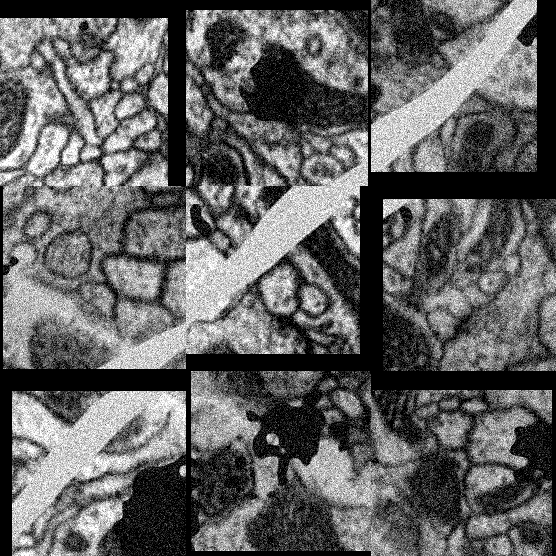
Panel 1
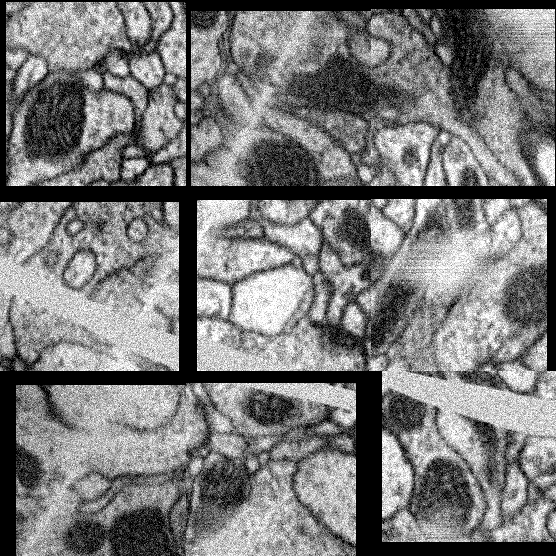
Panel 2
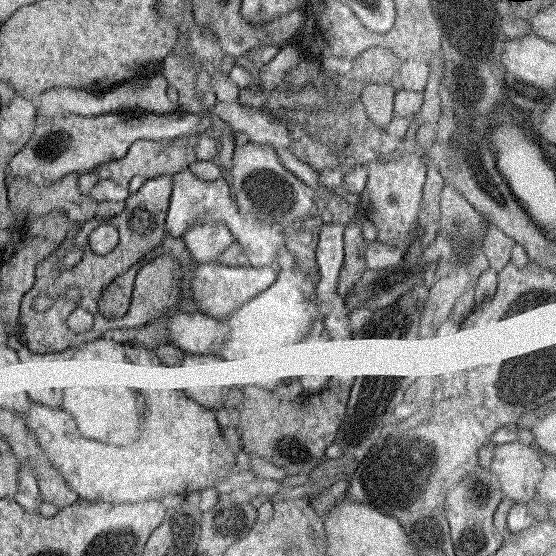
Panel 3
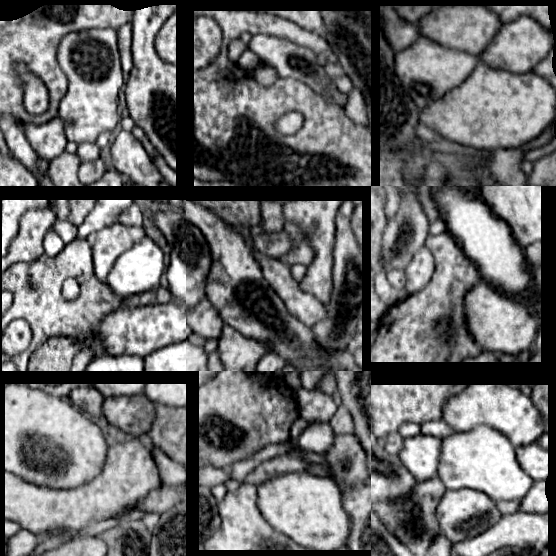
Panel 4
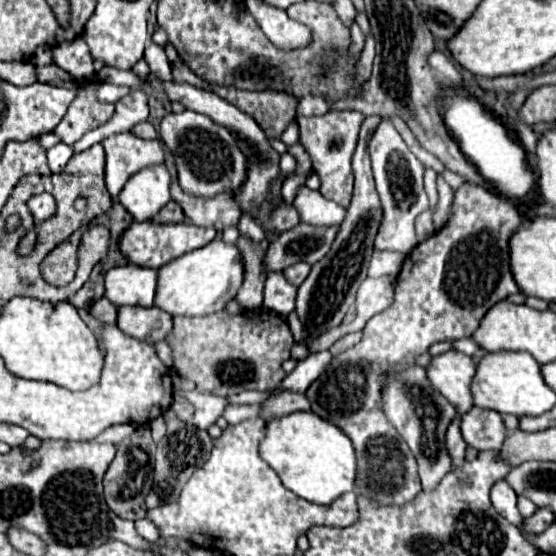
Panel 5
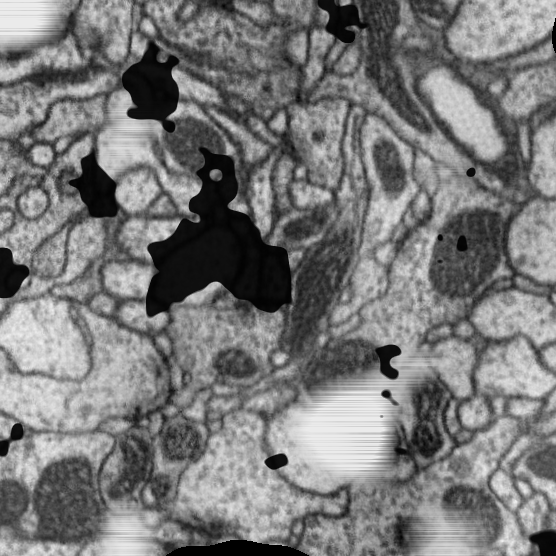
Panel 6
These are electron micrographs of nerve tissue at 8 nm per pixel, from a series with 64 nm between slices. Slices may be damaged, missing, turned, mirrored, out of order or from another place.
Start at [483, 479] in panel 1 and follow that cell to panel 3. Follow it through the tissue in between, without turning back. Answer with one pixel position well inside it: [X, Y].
[520, 519]

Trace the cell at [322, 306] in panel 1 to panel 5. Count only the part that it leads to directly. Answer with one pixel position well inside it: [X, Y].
[296, 275]

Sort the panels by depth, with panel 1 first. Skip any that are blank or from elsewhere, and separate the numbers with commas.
1, 4, 2, 5, 6, 3

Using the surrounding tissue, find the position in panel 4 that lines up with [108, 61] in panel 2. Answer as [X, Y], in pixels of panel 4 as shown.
[8, 135]

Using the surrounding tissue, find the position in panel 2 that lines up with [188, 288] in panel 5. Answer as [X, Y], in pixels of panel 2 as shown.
[266, 306]

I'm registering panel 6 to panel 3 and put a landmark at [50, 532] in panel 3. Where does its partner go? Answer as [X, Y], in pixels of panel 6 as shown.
[3, 463]

